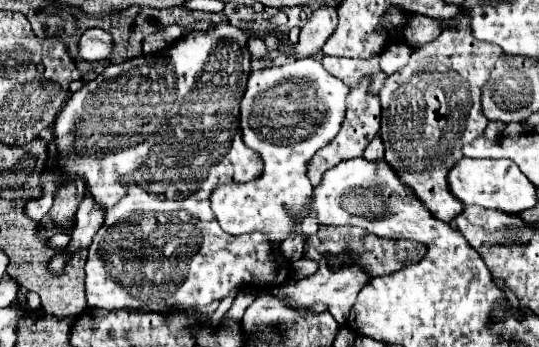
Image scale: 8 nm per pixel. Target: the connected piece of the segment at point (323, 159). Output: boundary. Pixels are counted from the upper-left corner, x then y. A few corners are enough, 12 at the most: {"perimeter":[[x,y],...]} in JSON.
{"perimeter":[[370,77],[346,99],[346,119],[310,165],[312,185],[340,161],[362,157],[380,129]]}

